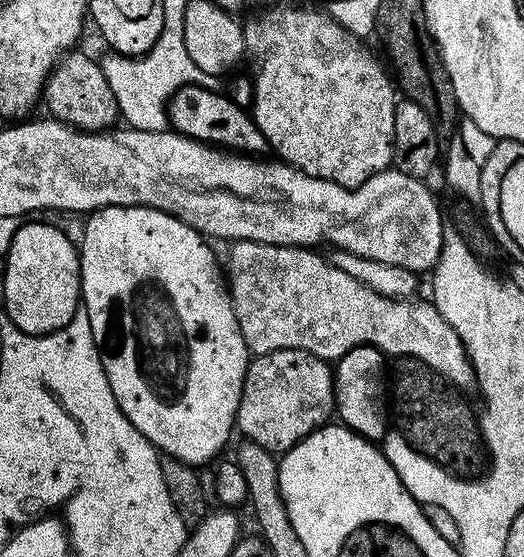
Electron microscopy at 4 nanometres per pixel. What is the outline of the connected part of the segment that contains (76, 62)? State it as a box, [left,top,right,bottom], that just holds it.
[42,52,120,130]

